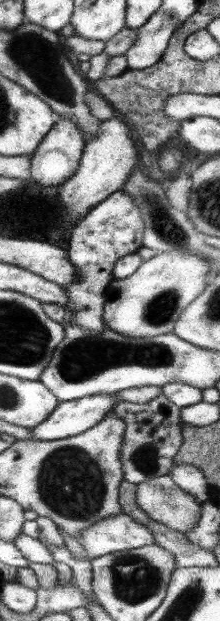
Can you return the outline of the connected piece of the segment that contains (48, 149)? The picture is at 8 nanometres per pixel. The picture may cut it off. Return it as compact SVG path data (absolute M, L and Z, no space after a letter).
M60 116L55 126L41 140L36 152L30 155L30 180L44 187L62 186L79 169L85 149L85 138L77 124L65 116Z

